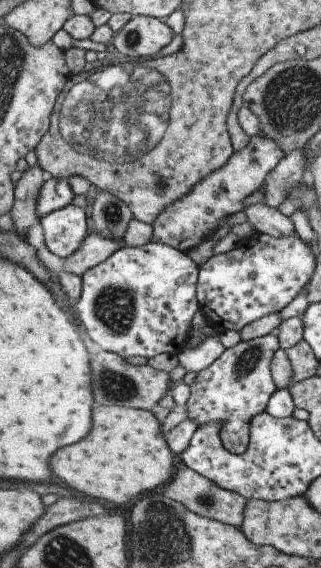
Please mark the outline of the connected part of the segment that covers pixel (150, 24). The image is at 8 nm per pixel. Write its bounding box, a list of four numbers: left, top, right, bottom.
[113,16,174,57]

